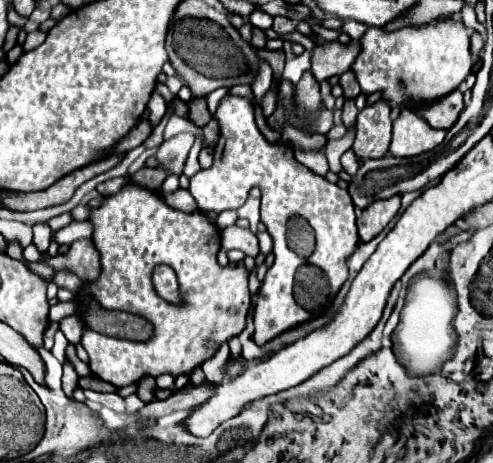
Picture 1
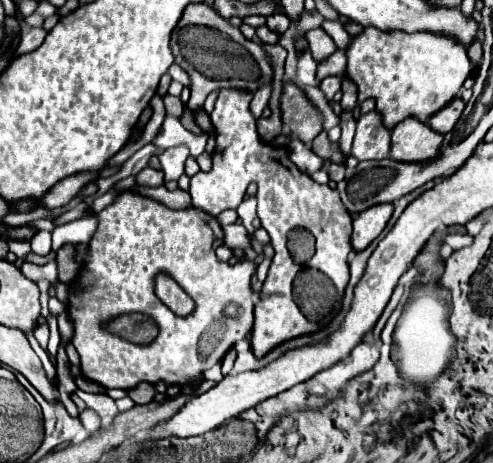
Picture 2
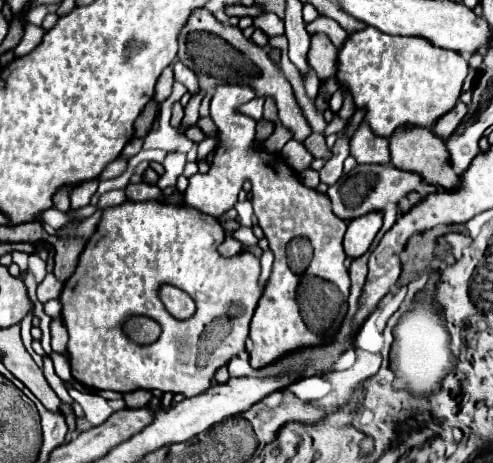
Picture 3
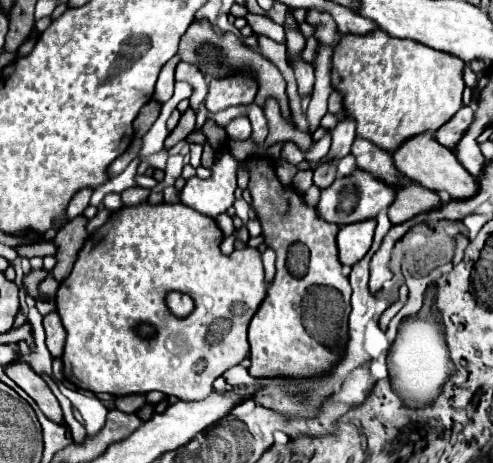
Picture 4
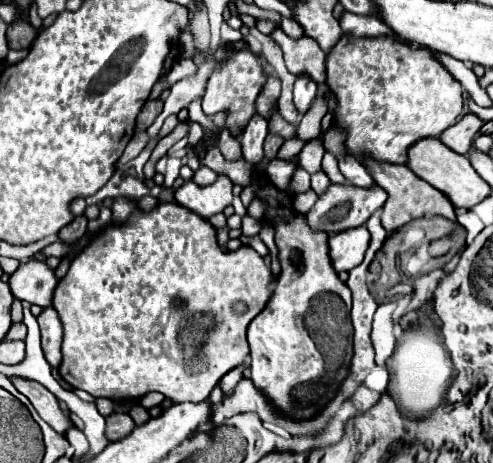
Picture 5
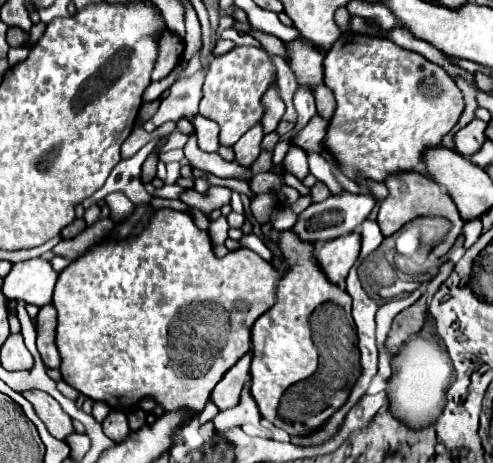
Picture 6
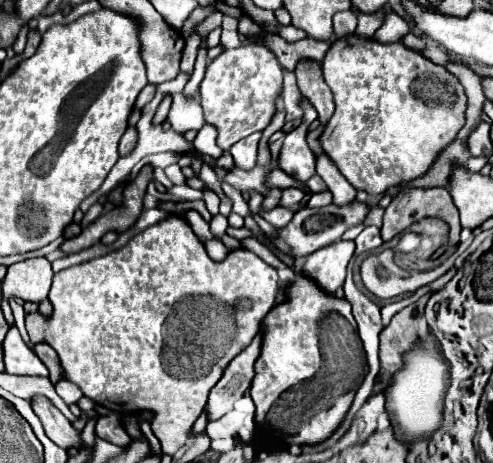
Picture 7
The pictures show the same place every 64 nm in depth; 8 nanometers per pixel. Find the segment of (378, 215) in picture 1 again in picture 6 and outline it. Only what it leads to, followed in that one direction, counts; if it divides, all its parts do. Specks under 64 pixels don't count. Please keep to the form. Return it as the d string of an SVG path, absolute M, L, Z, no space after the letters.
M352 232L348 236L340 236L340 240L318 244L314 260L332 284L340 284L346 278L348 270L358 260L358 254L360 254L360 234Z

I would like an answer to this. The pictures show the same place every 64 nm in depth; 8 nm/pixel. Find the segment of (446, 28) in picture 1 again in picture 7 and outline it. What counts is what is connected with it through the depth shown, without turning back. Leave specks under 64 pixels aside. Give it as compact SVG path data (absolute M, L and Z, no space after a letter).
M356 34L338 38L322 60L322 72L334 94L336 110L320 134L320 144L356 190L380 196L392 186L424 176L464 126L466 94L458 78L404 44L380 44Z

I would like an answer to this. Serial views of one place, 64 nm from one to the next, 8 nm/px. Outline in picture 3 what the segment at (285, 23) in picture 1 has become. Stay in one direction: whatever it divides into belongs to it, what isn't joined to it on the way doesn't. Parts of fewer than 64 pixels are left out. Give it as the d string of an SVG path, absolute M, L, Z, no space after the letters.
M268 12L268 14L260 14L260 16L254 16L254 28L262 30L266 36L274 38L274 36L282 36L284 34L284 22L278 20L276 14Z

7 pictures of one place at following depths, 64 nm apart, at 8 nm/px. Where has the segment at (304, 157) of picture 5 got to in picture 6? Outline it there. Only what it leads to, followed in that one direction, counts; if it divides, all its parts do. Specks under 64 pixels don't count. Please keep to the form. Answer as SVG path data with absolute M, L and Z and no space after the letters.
M308 152L308 162L310 162L310 172L312 172L320 182L324 182L334 196L340 196L340 194L346 192L346 190L342 188L342 184L336 180L334 168L332 168L320 154Z

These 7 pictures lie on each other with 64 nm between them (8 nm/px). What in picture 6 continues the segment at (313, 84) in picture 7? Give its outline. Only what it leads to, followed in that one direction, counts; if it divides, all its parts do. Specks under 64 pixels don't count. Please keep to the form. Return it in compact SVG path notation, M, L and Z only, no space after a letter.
M324 84L318 86L310 86L314 100L316 100L316 108L318 108L318 116L324 120L330 120L334 114L334 96L330 92L330 88L326 88Z

